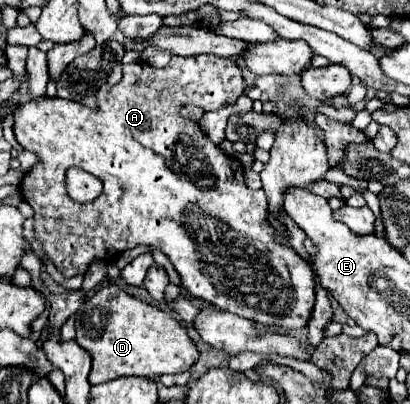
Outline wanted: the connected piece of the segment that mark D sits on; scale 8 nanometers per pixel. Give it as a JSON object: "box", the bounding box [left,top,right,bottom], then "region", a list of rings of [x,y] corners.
{"box":[76,283,198,385],"region":[[[114,283],[98,289],[76,311],[76,343],[92,355],[92,371],[90,371],[92,385],[106,383],[110,379],[118,379],[124,375],[158,377],[164,373],[180,373],[180,371],[190,369],[192,363],[198,359],[198,349],[186,335],[186,329],[164,307],[162,309],[152,307],[152,305],[124,293]]]}

